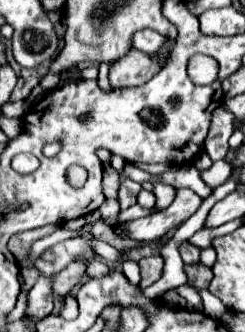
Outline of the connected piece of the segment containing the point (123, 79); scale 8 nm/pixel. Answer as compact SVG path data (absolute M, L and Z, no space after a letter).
M131 50L123 60L111 64L109 82L113 88L141 86L159 72L159 62L155 58L143 56L139 50Z

